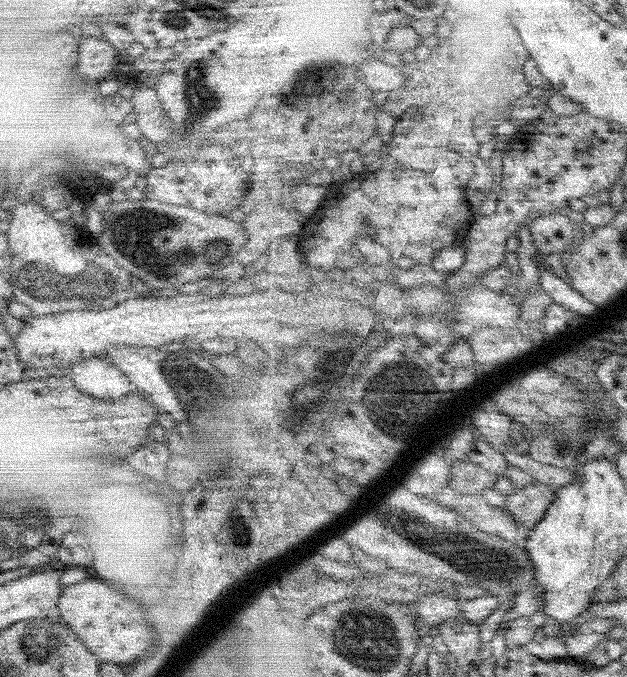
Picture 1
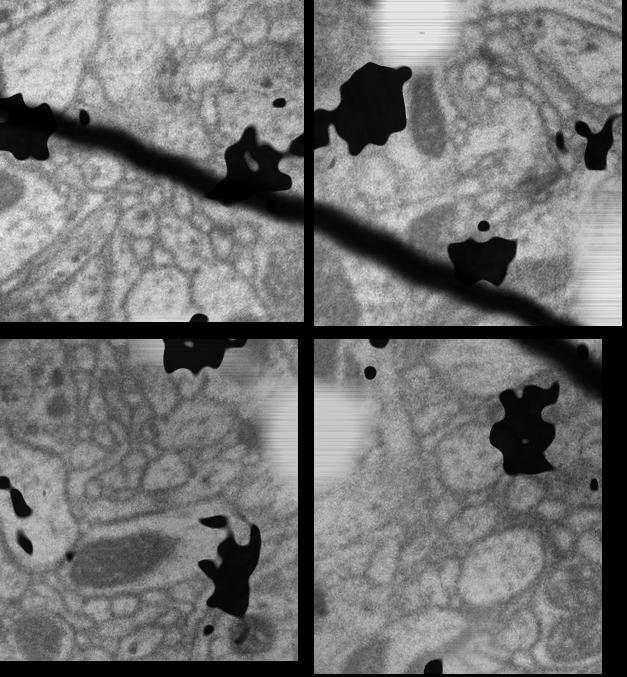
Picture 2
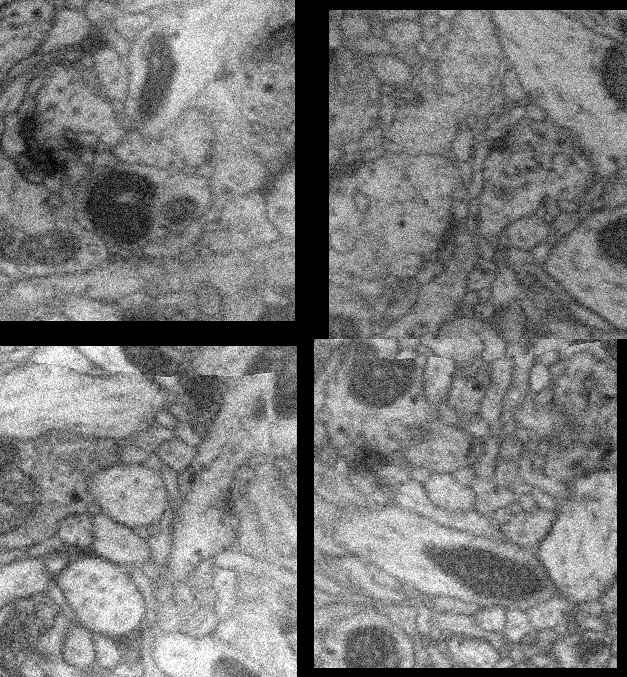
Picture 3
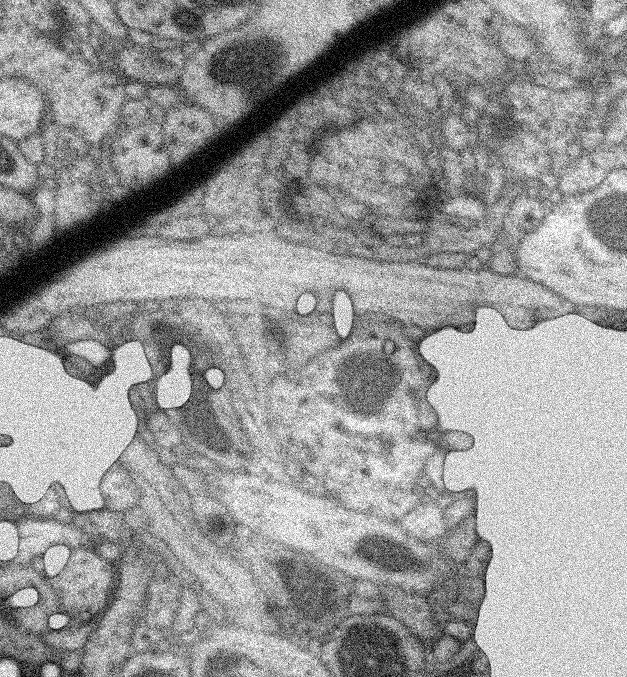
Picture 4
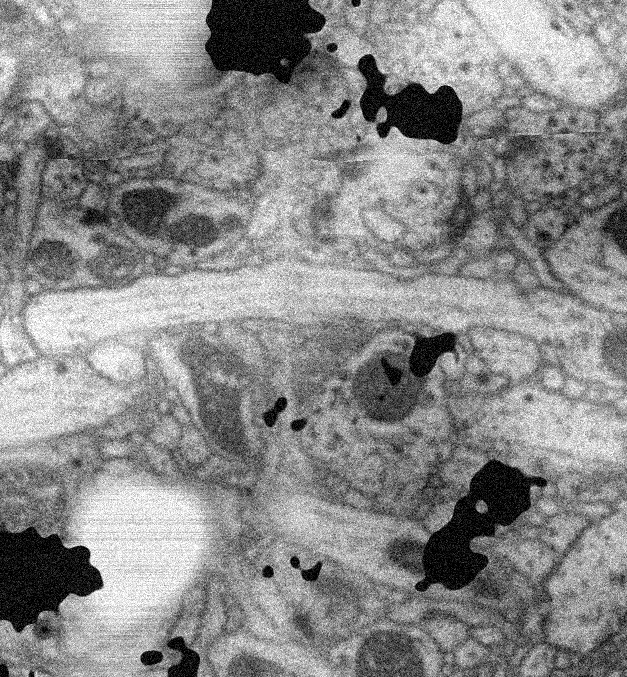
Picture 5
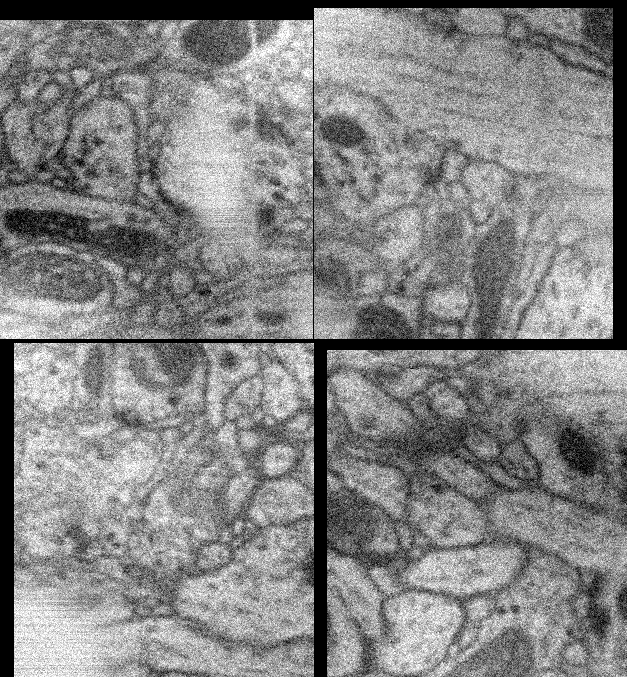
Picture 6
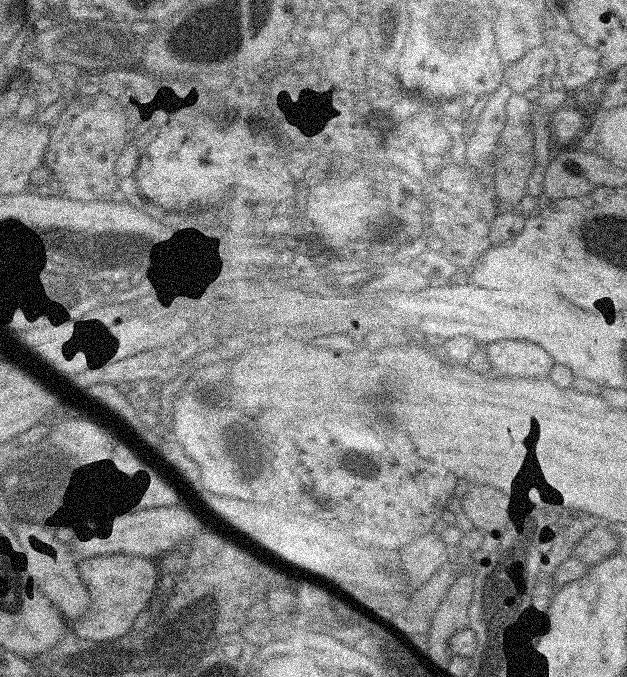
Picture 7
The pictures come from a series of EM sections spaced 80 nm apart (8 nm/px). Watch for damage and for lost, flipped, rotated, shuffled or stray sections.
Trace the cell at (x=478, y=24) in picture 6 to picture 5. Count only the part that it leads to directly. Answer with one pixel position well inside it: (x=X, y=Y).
(x=509, y=353)

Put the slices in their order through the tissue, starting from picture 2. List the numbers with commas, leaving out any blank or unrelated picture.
2, 3, 1, 5, 4, 7, 6

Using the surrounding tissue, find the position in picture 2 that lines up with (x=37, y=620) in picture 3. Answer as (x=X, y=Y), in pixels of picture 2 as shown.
(x=569, y=595)

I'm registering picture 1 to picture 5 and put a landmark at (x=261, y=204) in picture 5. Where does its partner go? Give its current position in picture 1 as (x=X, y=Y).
(x=248, y=230)

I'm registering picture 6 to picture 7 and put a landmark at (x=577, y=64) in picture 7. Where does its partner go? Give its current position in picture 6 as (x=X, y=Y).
(x=286, y=395)

